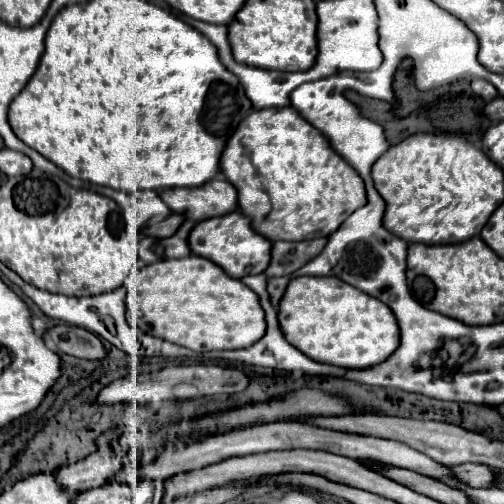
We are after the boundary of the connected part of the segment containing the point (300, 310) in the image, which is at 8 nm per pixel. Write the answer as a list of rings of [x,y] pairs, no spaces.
[[[324,276],[292,278],[278,306],[278,320],[286,340],[316,362],[344,368],[370,368],[384,362],[400,342],[392,310],[366,292]]]

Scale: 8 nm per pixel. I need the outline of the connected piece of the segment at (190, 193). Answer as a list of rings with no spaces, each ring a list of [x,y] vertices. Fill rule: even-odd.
[[[210,180],[198,188],[168,188],[160,198],[172,212],[194,222],[238,210],[238,192],[228,180]]]

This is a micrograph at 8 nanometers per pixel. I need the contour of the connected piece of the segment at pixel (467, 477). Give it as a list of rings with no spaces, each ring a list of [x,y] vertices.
[[[460,464],[460,466],[452,466],[452,472],[464,480],[466,484],[480,488],[480,486],[490,486],[490,482],[496,478],[492,474],[492,470],[484,464]]]

